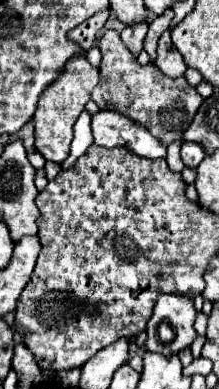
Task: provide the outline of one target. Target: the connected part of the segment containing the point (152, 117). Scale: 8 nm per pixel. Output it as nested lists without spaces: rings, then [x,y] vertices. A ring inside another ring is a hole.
[[[106,30],[98,40],[98,48],[102,52],[100,82],[92,92],[92,100],[98,108],[126,114],[126,118],[138,122],[138,126],[146,126],[162,146],[182,140],[182,134],[188,130],[198,106],[202,104],[202,96],[186,82],[186,78],[170,78],[154,64],[140,66],[136,56],[122,44],[116,30]]]

